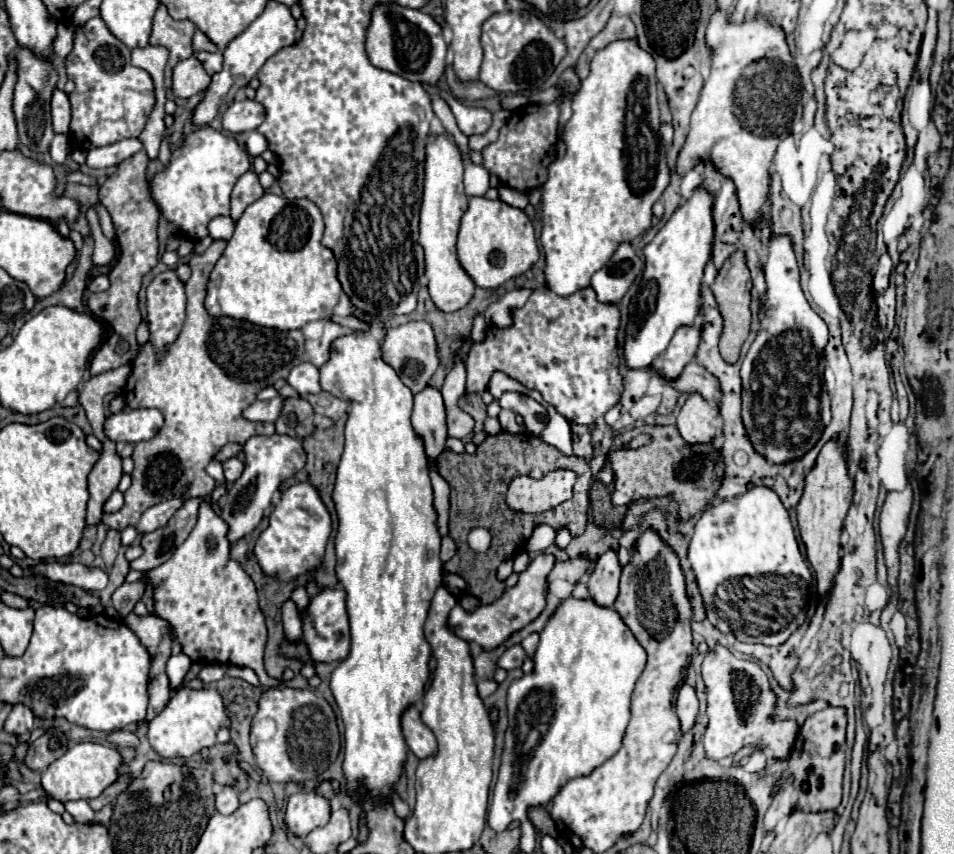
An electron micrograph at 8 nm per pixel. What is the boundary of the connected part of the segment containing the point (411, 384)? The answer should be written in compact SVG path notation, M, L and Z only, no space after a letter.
M408 322L408 324L402 324L398 328L388 328L386 336L384 336L382 344L380 344L380 350L382 350L382 360L396 370L400 380L414 394L418 394L420 390L426 388L428 380L432 378L432 374L438 368L434 332L432 332L430 324L426 324L426 322Z

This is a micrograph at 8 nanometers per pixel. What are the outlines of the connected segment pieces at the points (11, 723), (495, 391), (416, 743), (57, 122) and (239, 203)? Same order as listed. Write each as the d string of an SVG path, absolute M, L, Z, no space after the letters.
M16 704L4 724L4 730L14 732L14 734L24 734L31 731L34 725L35 717L26 704Z
M494 372L492 380L488 382L488 392L494 398L500 398L508 390L524 390L524 386L518 380L512 380L510 376L504 376L504 372Z
M410 706L402 716L402 732L408 748L416 754L416 758L428 758L436 754L436 738L432 730L422 722L416 706Z
M56 90L52 96L52 124L56 134L70 132L70 102L68 96L60 90Z
M248 170L246 174L242 174L242 176L238 178L234 190L232 190L230 218L236 222L236 220L244 214L246 206L250 206L252 202L256 202L262 194L264 194L264 188L262 188L260 182L258 182L258 174L252 172L252 170Z

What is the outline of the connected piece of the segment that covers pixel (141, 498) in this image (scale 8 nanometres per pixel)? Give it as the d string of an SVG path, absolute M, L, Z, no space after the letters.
M212 242L212 246L204 254L190 254L188 266L192 268L192 276L186 282L186 296L188 296L188 308L186 308L186 322L184 328L178 336L178 340L170 346L168 354L164 360L156 362L154 350L150 342L142 348L138 358L134 360L132 374L126 382L124 388L124 398L130 408L156 408L164 414L164 426L160 432L142 444L136 444L132 460L134 460L134 470L132 470L132 486L124 492L124 506L114 512L114 514L102 514L102 524L108 528L114 528L122 532L126 526L134 526L140 516L164 502L174 498L182 488L186 490L184 498L196 498L210 494L216 486L214 478L206 474L206 464L214 458L214 454L228 442L238 442L244 444L248 438L258 436L258 434L274 434L274 424L260 424L260 422L250 422L242 418L242 410L248 408L256 400L256 394L264 386L272 386L276 380L286 378L288 372L304 360L304 336L300 330L292 332L282 332L282 330L272 330L272 328L262 328L258 326L258 332L252 332L252 324L244 322L244 328L228 328L228 324L220 324L220 318L212 318L206 314L204 308L204 298L206 298L206 284L208 276L218 262L220 254L224 252L226 242Z

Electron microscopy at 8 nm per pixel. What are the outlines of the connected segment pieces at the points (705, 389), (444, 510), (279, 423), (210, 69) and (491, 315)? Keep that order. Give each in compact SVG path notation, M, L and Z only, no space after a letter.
M690 362L678 380L666 380L666 378L660 378L660 380L662 384L670 384L680 392L688 392L688 394L700 392L708 402L716 406L720 404L720 382L716 380L716 376L712 376L706 368L702 368L696 362Z
M430 464L430 478L432 478L432 488L434 488L434 508L438 514L438 528L440 528L440 536L444 538L448 534L448 494L450 488L446 484L446 480L438 474L436 466Z
M286 398L282 414L276 420L276 434L286 434L298 440L310 436L314 432L312 414L314 410L304 398Z
M200 52L200 54L196 54L196 58L202 62L206 74L210 74L210 76L214 76L216 72L220 72L220 68L222 68L222 54Z
M512 290L506 292L500 300L496 300L494 304L490 304L484 312L484 318L490 326L498 326L498 328L510 328L512 326L512 312L516 308L520 308L530 296L530 290Z

